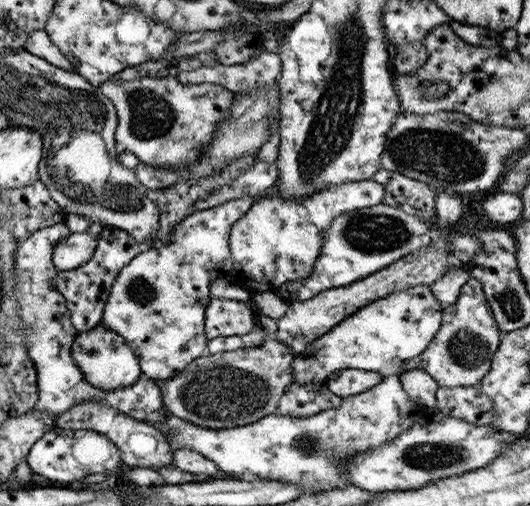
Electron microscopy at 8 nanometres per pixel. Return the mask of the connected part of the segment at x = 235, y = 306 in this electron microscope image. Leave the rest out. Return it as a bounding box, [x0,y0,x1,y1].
[205,297,255,339]

